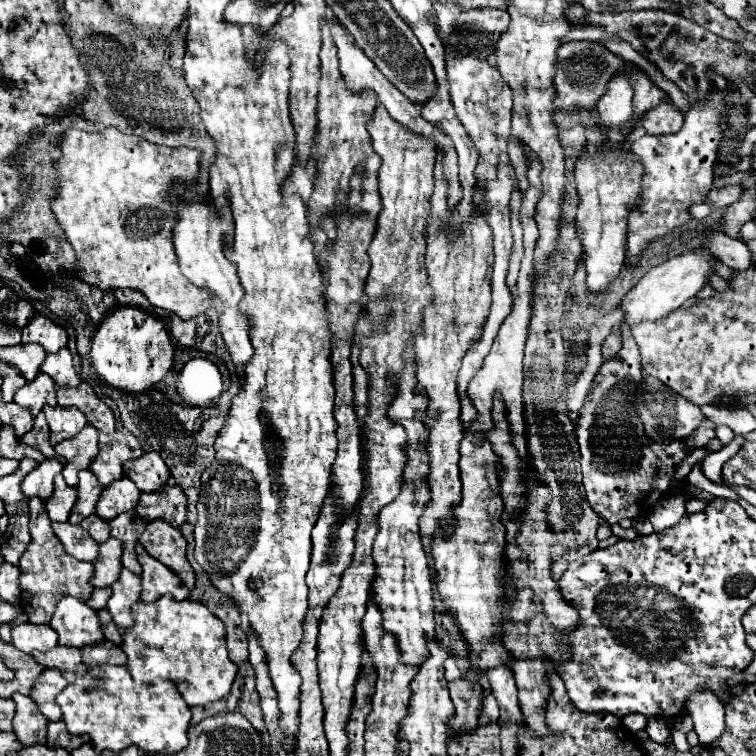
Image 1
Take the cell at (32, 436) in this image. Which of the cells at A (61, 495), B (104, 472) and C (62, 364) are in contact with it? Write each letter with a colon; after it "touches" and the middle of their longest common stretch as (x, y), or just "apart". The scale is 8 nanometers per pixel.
A: apart
B: apart
C: apart

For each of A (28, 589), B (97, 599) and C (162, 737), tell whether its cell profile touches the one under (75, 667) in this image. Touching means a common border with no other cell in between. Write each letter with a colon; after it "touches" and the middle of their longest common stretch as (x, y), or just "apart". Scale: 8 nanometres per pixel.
A: apart
B: apart
C: touches (78, 677)

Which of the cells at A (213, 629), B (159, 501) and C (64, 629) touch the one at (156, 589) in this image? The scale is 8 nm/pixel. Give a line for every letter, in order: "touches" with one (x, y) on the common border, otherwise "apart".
A: touches (161, 597)
B: apart
C: apart

